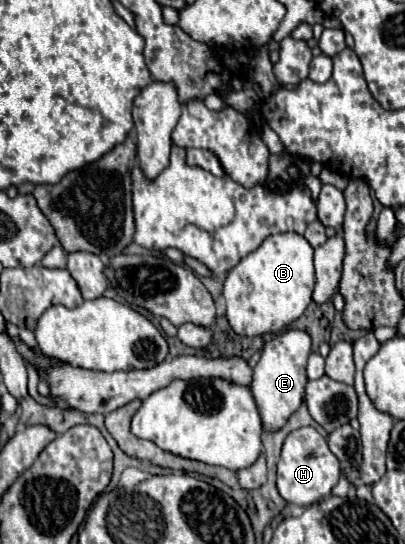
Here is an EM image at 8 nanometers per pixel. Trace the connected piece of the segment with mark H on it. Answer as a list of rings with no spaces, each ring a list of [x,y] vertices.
[[[298,428],[288,434],[278,460],[278,492],[288,504],[310,506],[322,498],[328,498],[340,476],[340,462],[330,452],[324,436],[316,428]]]

